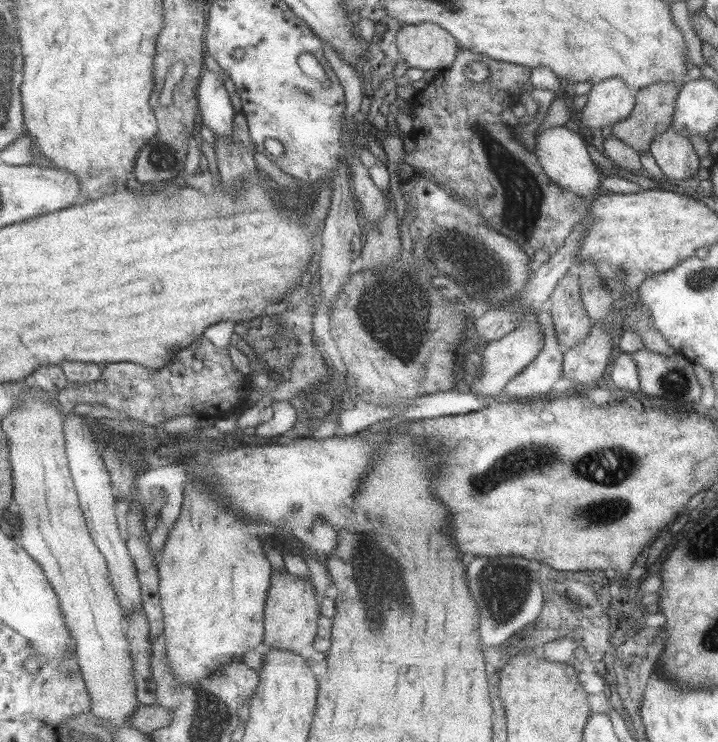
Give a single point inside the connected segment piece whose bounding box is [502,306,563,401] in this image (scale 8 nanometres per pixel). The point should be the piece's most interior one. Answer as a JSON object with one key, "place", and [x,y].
{"place":[535,382]}

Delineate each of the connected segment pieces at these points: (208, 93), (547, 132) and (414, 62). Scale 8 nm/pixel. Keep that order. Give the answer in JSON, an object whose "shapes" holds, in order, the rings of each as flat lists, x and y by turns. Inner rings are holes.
{"shapes":[[[205,70,200,78,198,99,206,126,219,137,233,137,237,114,231,96,225,88,224,77]],[[563,126,542,130,537,134,533,154,538,158,539,166,547,178,557,187,588,201,601,193,599,174,597,174,593,162,589,160,589,154,585,150,585,141,579,134,563,128]],[[434,22,404,25,398,34,398,47,413,68,437,73,451,68,463,48,455,35]]]}

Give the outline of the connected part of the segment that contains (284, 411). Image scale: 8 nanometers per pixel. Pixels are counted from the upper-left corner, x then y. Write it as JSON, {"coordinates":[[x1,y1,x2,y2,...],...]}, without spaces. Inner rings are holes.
{"coordinates":[[273,400,273,418,254,427,254,434,260,437,281,436,289,432,299,420,299,405,295,402]]}

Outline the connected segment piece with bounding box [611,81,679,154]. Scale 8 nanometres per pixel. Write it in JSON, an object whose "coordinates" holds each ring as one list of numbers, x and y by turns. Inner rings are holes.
{"coordinates":[[661,81,647,83,640,89,635,90,635,102,631,112,612,126,612,134,635,149,638,154,648,151,651,139,662,133,672,122,675,99,678,93,678,84,675,81]]}

